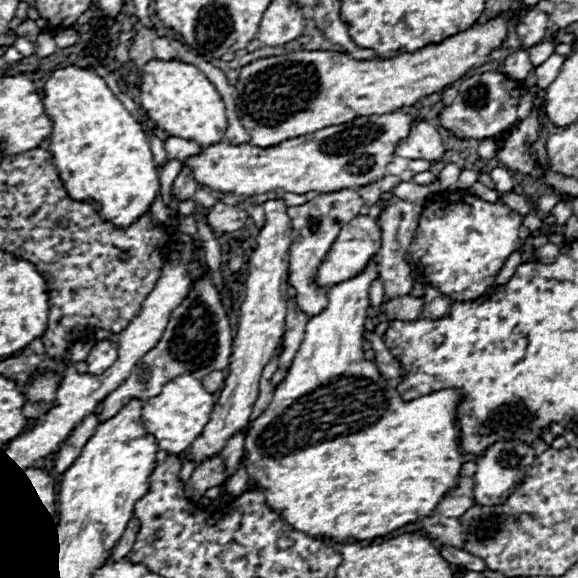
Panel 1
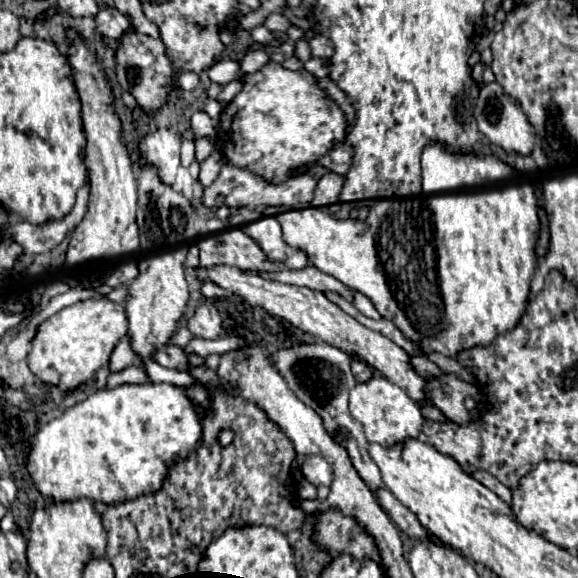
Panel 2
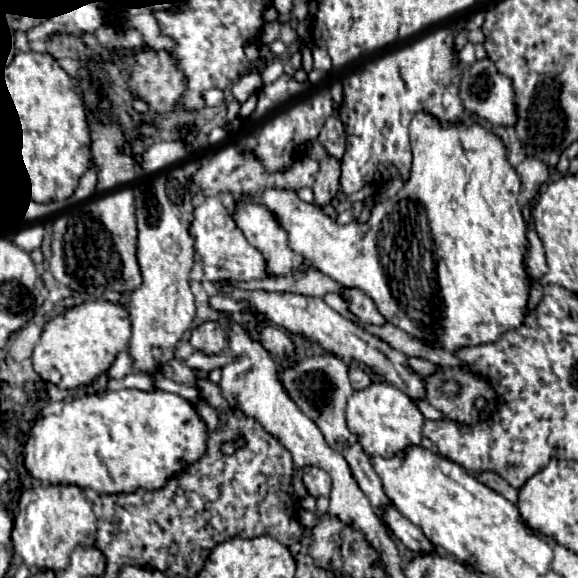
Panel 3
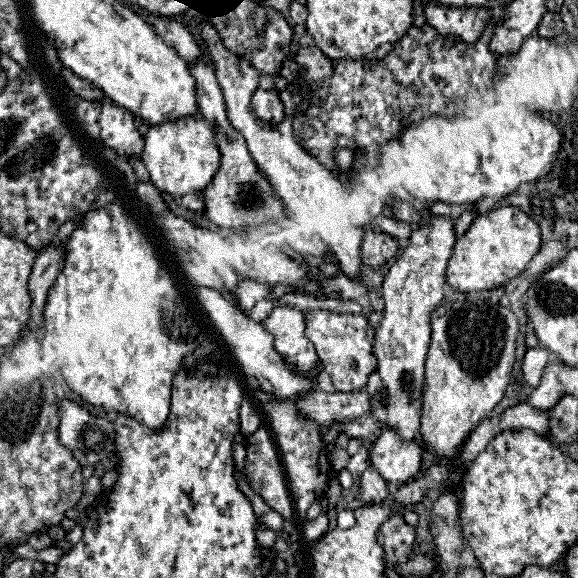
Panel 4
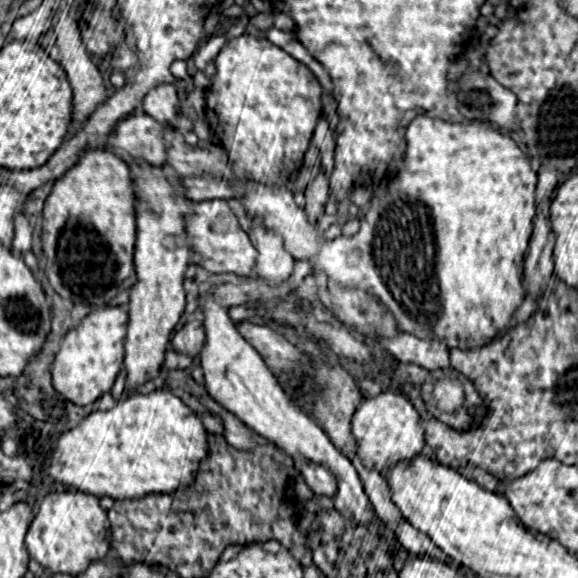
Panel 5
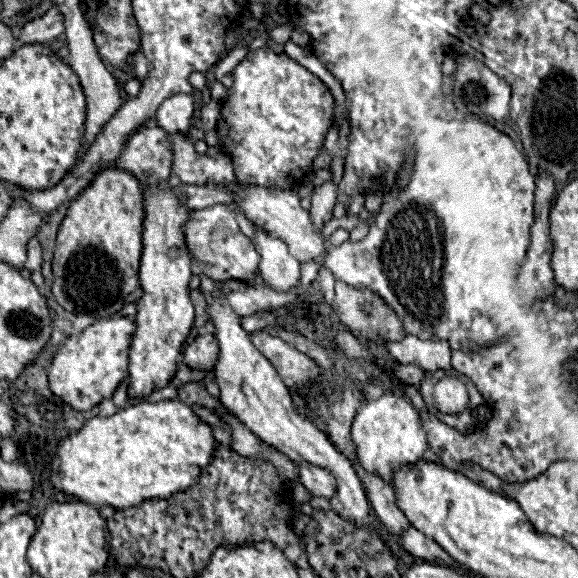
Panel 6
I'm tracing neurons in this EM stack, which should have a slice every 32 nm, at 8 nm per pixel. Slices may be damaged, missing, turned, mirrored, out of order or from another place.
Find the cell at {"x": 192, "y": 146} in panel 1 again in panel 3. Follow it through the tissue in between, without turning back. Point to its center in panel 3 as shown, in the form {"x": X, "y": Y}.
{"x": 123, "y": 366}

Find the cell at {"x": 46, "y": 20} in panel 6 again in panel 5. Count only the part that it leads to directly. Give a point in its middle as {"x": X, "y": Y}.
{"x": 41, "y": 22}

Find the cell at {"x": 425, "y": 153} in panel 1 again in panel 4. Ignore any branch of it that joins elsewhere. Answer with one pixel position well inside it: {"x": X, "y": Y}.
{"x": 397, "y": 459}

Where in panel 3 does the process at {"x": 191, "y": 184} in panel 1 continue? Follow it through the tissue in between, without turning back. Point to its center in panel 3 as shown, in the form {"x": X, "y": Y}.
{"x": 176, "y": 371}

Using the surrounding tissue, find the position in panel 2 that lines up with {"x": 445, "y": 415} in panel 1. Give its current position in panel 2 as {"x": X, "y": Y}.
{"x": 446, "y": 169}

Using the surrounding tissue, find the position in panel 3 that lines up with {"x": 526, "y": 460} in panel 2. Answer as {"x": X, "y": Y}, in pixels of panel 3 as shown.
{"x": 537, "y": 460}

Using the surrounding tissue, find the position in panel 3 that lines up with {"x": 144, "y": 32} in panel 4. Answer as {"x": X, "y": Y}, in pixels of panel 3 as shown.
{"x": 442, "y": 537}

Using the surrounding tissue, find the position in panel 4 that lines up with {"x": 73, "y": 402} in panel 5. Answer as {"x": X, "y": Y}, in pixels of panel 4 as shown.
{"x": 520, "y": 210}

